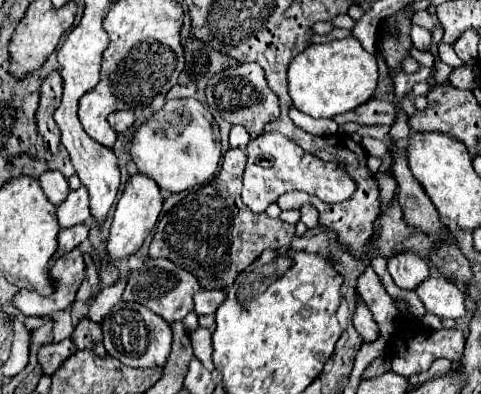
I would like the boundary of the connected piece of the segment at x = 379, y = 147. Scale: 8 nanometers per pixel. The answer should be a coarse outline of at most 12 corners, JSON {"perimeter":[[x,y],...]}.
{"perimeter":[[363,137],[361,145],[373,157],[385,157],[383,141]]}

